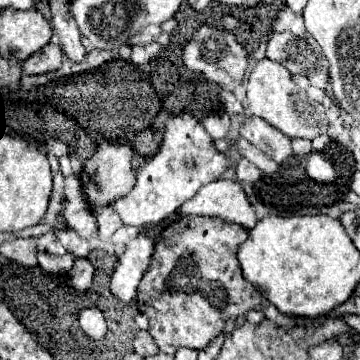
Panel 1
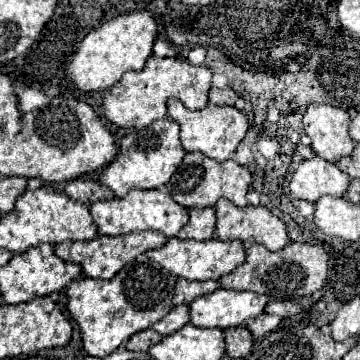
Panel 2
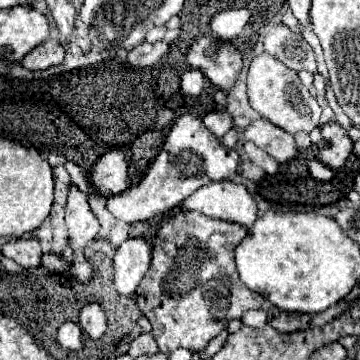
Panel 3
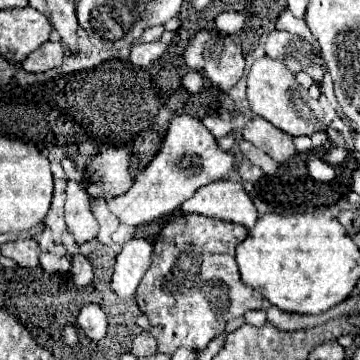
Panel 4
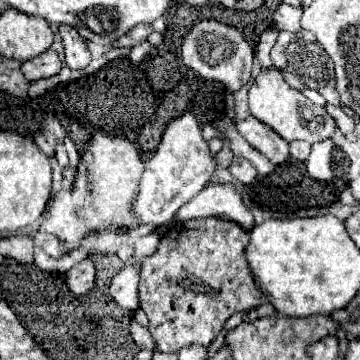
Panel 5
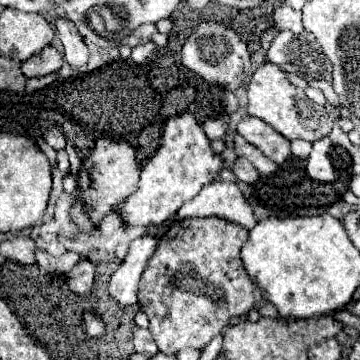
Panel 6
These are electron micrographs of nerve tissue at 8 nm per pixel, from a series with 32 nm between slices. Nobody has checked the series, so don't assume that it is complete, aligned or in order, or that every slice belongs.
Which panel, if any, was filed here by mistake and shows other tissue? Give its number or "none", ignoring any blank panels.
2

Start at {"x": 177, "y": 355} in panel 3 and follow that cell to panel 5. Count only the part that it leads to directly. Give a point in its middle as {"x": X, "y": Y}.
{"x": 193, "y": 356}

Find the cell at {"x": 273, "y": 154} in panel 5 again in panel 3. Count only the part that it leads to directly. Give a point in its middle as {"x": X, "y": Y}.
{"x": 281, "y": 146}

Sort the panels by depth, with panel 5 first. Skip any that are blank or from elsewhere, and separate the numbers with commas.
5, 6, 1, 4, 3

